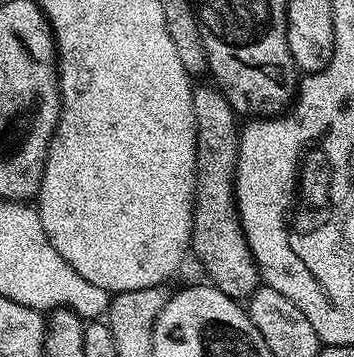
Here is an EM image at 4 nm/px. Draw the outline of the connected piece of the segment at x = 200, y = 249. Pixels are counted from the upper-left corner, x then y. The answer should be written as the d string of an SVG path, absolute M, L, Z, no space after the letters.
M196 83L193 88L193 118L197 134L197 154L195 155L195 213L191 227L191 247L193 256L199 259L201 267L207 271L206 279L222 290L226 296L246 301L261 286L259 267L249 250L249 242L243 233L239 206L235 202L235 171L239 157L240 117L229 106L214 83Z

